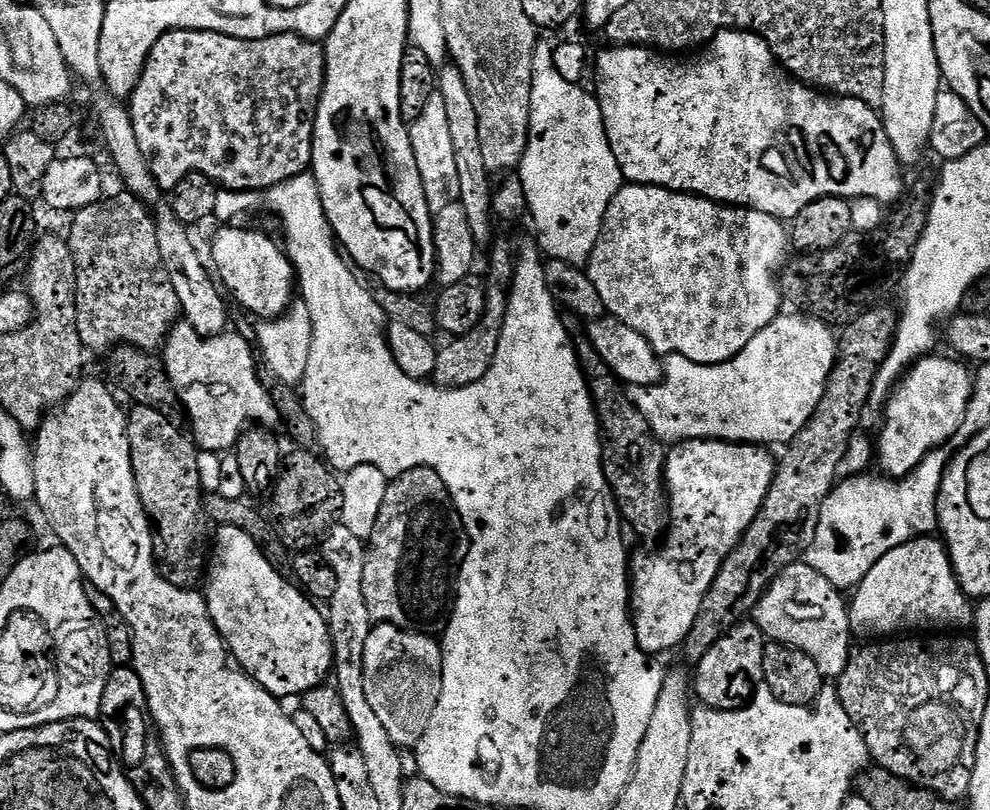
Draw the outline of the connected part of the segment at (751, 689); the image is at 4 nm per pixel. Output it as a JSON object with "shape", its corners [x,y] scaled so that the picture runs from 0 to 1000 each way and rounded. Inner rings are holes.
{"shape":[[[748,768],[736,778],[702,821],[701,830],[701,859],[710,873],[740,879],[742,874],[751,874],[763,859],[765,849],[772,844],[772,798],[774,786],[772,779],[763,768]]]}

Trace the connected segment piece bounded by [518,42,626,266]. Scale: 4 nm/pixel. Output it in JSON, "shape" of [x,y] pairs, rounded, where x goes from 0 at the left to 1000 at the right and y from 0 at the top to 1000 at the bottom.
{"shape":[[[545,52],[539,62],[533,179],[523,219],[530,232],[535,270],[541,275],[545,310],[551,317],[590,328],[608,284],[612,259],[632,223],[616,185],[605,126],[595,110],[568,96],[561,84],[559,60],[558,54]]]}

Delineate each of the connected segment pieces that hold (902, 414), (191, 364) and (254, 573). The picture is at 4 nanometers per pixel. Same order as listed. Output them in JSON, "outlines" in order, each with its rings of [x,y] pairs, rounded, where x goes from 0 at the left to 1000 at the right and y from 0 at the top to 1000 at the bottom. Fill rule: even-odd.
{"outlines":[[[[938,437],[932,444],[925,446],[913,460],[893,501],[891,522],[888,525],[889,543],[887,538],[883,548],[883,563],[887,573],[889,568],[894,589],[918,588],[929,574],[931,565],[935,565],[935,560],[958,547],[974,520],[982,494],[983,460],[978,460],[979,451],[969,443],[957,444],[954,440],[945,438]]],[[[179,398],[164,426],[164,448],[194,522],[192,537],[199,554],[226,560],[229,553],[237,554],[247,528],[259,525],[275,531],[284,522],[273,483],[259,460],[261,440],[256,426],[236,407],[221,415],[202,415],[196,402]]],[[[221,649],[216,657],[216,675],[212,681],[212,695],[208,701],[208,740],[212,763],[220,783],[230,796],[233,814],[259,843],[264,844],[274,859],[306,860],[308,854],[324,848],[327,840],[336,833],[335,779],[331,777],[328,757],[323,756],[288,707],[280,706],[265,684],[265,679],[240,649]]]]}

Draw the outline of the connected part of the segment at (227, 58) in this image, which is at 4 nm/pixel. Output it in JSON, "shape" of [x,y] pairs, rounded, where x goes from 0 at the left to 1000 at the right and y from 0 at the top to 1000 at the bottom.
{"shape":[[[170,40],[152,62],[147,81],[141,93],[139,106],[131,120],[131,142],[135,156],[135,167],[139,173],[139,185],[143,190],[158,228],[163,235],[173,235],[188,220],[188,215],[199,212],[208,215],[223,233],[231,237],[267,237],[281,230],[298,217],[308,216],[315,201],[315,172],[319,154],[319,137],[325,121],[327,98],[329,96],[329,72],[327,70],[326,53],[310,49],[297,42],[281,42],[264,49],[245,49],[232,47],[228,42],[219,40]]]}

